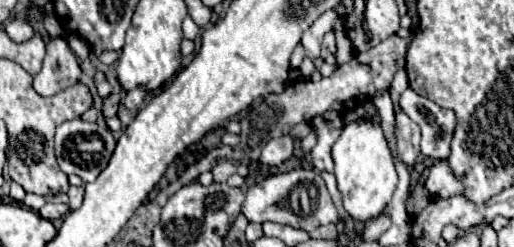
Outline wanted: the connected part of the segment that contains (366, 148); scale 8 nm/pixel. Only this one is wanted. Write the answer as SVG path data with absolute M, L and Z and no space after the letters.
M363 118L363 120L345 124L339 140L333 144L331 154L333 154L337 186L343 194L345 210L355 220L361 220L361 222L377 218L391 202L393 190L397 186L397 172L379 122Z

